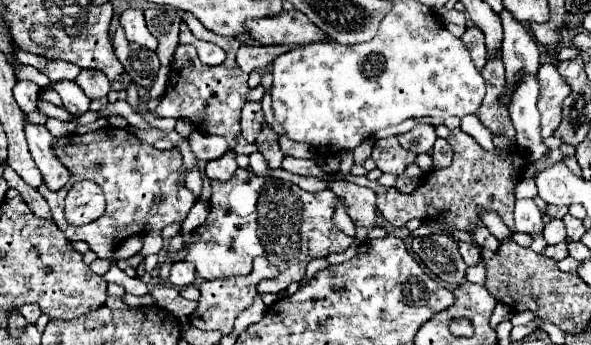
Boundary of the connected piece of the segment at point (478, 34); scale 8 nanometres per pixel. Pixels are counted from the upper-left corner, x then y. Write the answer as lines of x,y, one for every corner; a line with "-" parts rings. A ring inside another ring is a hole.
476,26
466,28
462,40
466,42
468,50
472,52
472,60
476,64
476,68
478,70
484,68
484,64
486,64
486,46
484,46
484,34
482,34
482,30
476,28

